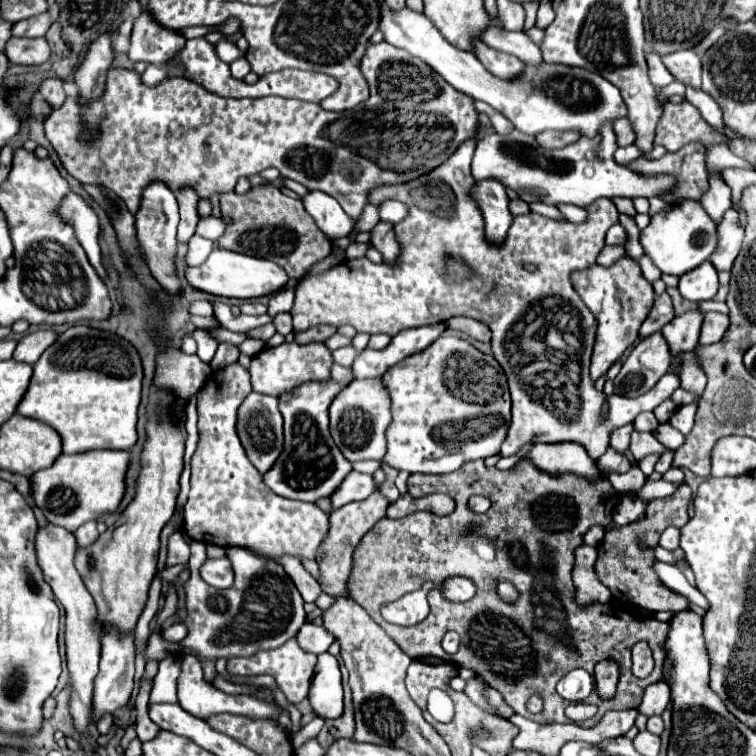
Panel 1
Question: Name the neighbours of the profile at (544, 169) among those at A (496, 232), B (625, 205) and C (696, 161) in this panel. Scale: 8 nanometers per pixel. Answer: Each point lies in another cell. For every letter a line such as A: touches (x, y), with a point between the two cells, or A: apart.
A: touches (493, 180)
B: touches (623, 196)
C: touches (655, 174)

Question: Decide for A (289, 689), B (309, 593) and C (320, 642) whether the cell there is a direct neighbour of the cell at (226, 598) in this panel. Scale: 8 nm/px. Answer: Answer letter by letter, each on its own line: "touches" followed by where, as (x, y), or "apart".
A: touches (261, 649)
B: touches (283, 571)
C: touches (299, 629)

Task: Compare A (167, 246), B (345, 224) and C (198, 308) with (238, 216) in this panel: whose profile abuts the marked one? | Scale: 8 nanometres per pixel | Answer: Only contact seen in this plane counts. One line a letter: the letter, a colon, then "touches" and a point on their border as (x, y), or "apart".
A: apart
B: touches (314, 220)
C: apart

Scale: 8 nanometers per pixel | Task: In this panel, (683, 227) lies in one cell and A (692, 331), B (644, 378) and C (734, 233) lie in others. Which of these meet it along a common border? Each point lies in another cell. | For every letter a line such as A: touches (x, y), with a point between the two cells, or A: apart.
A: apart
B: apart
C: touches (718, 241)

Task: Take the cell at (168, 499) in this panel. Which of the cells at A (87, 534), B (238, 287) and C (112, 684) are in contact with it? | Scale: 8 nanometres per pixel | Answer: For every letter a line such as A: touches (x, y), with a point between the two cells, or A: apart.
A: touches (90, 543)
B: apart
C: touches (116, 632)

